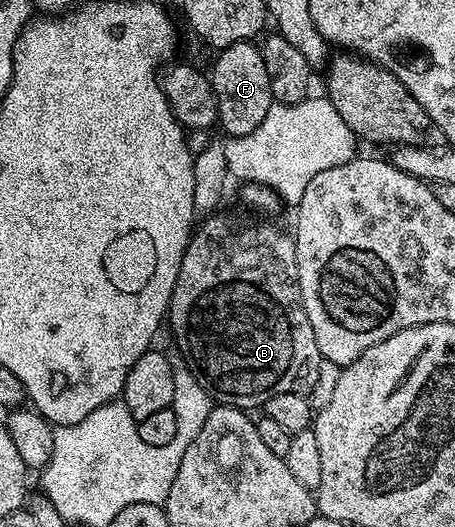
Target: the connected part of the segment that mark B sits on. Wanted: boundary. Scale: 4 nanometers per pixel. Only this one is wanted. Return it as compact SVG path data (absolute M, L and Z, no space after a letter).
M215 212L204 217L194 227L191 239L187 241L187 247L183 253L181 268L177 272L177 284L173 288L169 326L171 322L171 330L175 333L175 346L183 357L180 358L182 365L191 370L193 376L197 376L197 384L201 384L201 388L205 388L205 392L209 392L209 396L220 406L259 408L269 400L269 396L277 396L281 392L310 395L313 384L317 384L321 355L317 348L317 340L313 336L313 324L309 324L309 316L305 316L305 308L301 300L294 237L288 231L286 234L281 227L274 226L271 220L263 216L252 216L250 213L247 213L248 215L219 213Z

